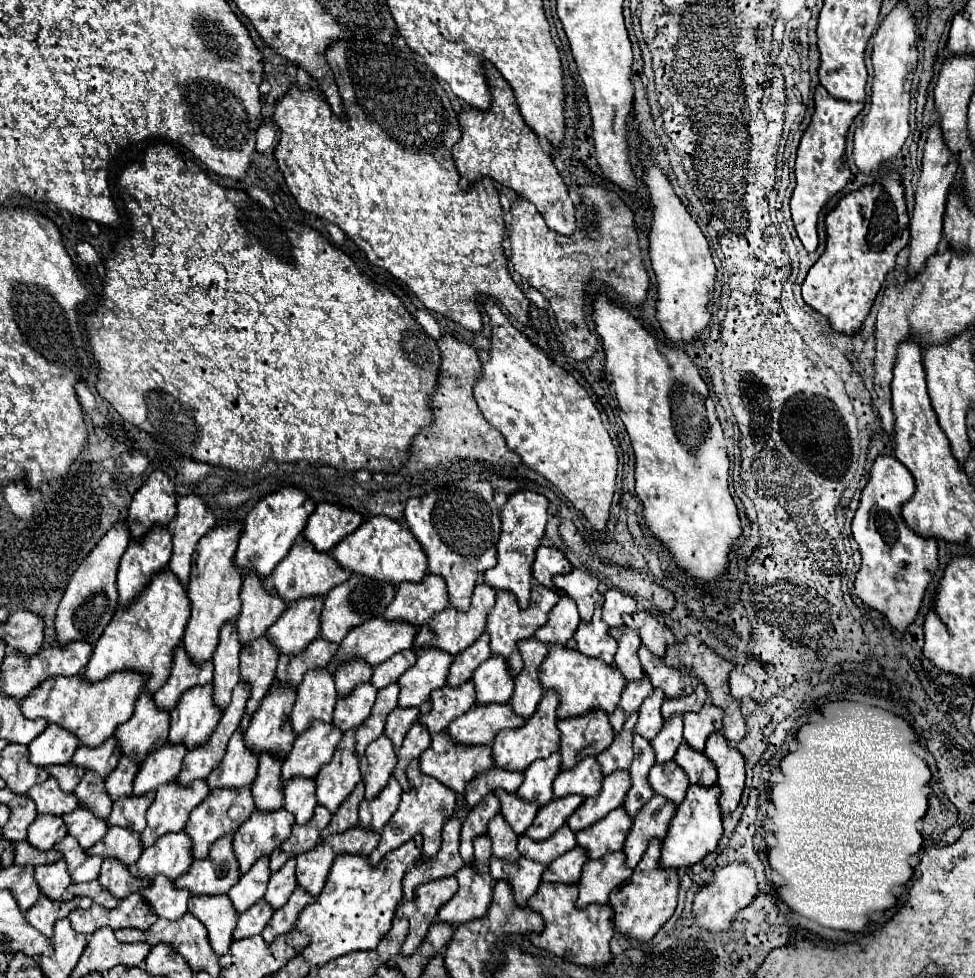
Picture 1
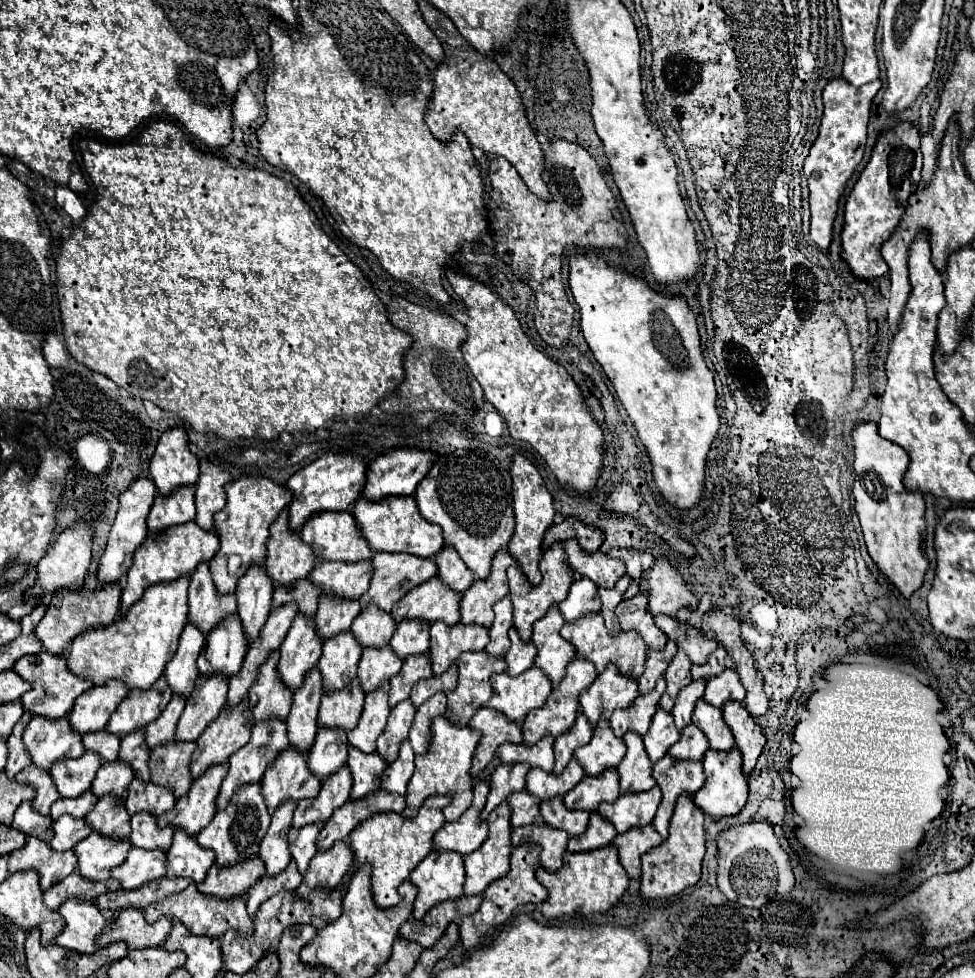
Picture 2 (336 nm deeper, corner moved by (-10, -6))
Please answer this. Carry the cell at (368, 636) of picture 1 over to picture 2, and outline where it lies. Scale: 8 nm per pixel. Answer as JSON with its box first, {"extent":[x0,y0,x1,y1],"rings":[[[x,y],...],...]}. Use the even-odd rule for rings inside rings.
{"extent":[392,579,462,625],"rings":[[[430,579],[422,583],[422,587],[414,587],[408,591],[398,603],[392,607],[392,615],[396,621],[402,619],[426,619],[426,621],[446,621],[448,625],[456,625],[460,621],[460,599],[462,595],[442,581]]]}

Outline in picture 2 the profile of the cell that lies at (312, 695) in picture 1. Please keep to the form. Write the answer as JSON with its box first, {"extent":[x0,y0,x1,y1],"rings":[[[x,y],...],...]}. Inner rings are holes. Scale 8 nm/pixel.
{"extent":[318,631,362,691],"rings":[[[344,631],[326,639],[322,657],[318,661],[324,679],[324,689],[332,691],[346,687],[346,683],[356,677],[360,655],[362,645],[352,631]]]}

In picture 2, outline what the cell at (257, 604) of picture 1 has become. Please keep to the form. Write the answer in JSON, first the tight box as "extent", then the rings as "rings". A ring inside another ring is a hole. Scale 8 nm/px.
{"extent":[266,509,314,585],"rings":[[[282,509],[270,527],[270,541],[266,553],[266,571],[274,585],[290,585],[306,577],[314,569],[314,551],[306,547],[300,533],[290,531],[288,509]]]}

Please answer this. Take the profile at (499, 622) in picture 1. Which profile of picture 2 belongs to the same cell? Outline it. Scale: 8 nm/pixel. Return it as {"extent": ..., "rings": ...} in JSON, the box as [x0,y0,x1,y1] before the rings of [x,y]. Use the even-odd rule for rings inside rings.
{"extent":[508,543,574,643],"rings":[[[554,543],[550,547],[550,551],[546,551],[542,555],[542,559],[540,559],[540,573],[542,573],[540,585],[532,585],[532,583],[528,583],[526,575],[520,571],[518,565],[514,565],[514,567],[508,569],[510,597],[512,597],[512,603],[514,603],[514,627],[518,629],[522,641],[526,641],[526,643],[530,641],[532,625],[546,615],[546,611],[548,611],[550,605],[556,605],[556,603],[560,603],[566,597],[566,591],[570,589],[570,583],[574,581],[574,577],[572,577],[574,571],[568,565],[568,559],[566,559],[562,543]]]}

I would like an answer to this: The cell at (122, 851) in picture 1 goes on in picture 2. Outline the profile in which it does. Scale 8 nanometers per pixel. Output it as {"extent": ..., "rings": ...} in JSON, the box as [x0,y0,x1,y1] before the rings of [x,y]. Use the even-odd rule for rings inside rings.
{"extent":[126,777,176,815],"rings":[[[134,777],[130,787],[128,787],[128,797],[126,797],[126,809],[130,815],[138,811],[146,811],[152,815],[160,815],[168,809],[172,809],[176,803],[174,791],[168,787],[156,785],[152,781],[142,783],[140,777]]]}

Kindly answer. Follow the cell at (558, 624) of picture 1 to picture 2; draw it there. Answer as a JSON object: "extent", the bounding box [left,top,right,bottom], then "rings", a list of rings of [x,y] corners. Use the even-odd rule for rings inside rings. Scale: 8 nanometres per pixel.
{"extent":[558,577,602,621],"rings":[[[586,577],[574,579],[568,591],[568,597],[562,603],[558,603],[558,607],[566,621],[574,621],[584,613],[592,613],[592,611],[598,613],[602,607],[598,597],[598,587],[590,583],[590,579]]]}

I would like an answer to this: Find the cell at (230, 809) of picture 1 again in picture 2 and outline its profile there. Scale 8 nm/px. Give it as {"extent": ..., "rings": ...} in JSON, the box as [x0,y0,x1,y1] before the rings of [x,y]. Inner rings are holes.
{"extent":[218,719,290,809],"rings":[[[270,719],[270,721],[258,721],[252,725],[252,737],[250,737],[250,743],[246,743],[244,747],[240,747],[230,759],[230,769],[228,769],[228,775],[226,779],[222,781],[222,787],[220,787],[220,795],[218,795],[218,809],[226,807],[226,803],[230,801],[230,797],[234,795],[234,791],[244,785],[244,783],[258,783],[264,775],[264,771],[268,769],[268,765],[276,759],[276,755],[286,749],[290,745],[288,741],[288,735],[286,735],[286,723],[282,719]]]}

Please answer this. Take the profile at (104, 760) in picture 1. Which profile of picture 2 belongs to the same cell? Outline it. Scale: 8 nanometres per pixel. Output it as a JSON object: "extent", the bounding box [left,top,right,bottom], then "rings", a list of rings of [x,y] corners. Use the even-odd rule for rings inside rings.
{"extent":[106,675,172,735],"rings":[[[164,675],[158,679],[158,683],[154,683],[152,689],[128,691],[128,697],[112,713],[106,729],[114,735],[128,735],[134,729],[146,727],[166,707],[164,697],[166,697],[166,703],[172,697],[172,691],[164,679]]]}

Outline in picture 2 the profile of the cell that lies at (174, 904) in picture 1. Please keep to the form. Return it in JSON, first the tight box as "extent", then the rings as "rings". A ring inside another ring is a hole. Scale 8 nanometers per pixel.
{"extent":[166,829,214,885],"rings":[[[174,829],[174,841],[168,849],[166,877],[190,877],[200,885],[212,863],[214,851],[198,845],[198,841],[184,829]]]}

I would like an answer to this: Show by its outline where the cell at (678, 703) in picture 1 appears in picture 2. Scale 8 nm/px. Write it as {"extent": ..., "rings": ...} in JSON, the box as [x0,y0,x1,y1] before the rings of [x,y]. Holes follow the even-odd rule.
{"extent":[692,645,726,679],"rings":[[[718,645],[716,651],[710,653],[710,659],[704,665],[692,665],[692,679],[702,679],[702,677],[712,677],[720,675],[726,667],[726,649]]]}

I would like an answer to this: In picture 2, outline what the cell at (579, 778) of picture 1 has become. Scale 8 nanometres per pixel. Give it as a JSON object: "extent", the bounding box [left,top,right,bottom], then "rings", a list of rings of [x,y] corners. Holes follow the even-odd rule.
{"extent":[574,719,626,775],"rings":[[[606,719],[598,721],[590,743],[574,751],[574,757],[578,759],[586,775],[600,775],[604,769],[616,767],[624,755],[626,755],[626,743],[622,737],[614,735],[610,721]]]}

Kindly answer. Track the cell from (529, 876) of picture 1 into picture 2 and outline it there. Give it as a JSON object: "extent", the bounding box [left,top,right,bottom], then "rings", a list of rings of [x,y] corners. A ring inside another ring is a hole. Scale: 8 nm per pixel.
{"extent":[512,825,570,869],"rings":[[[524,825],[524,827],[516,827],[512,831],[512,845],[518,847],[520,843],[526,841],[538,841],[542,845],[542,859],[540,863],[546,869],[560,869],[562,867],[562,855],[566,851],[566,843],[568,843],[570,835],[562,829],[554,829],[544,825]]]}

